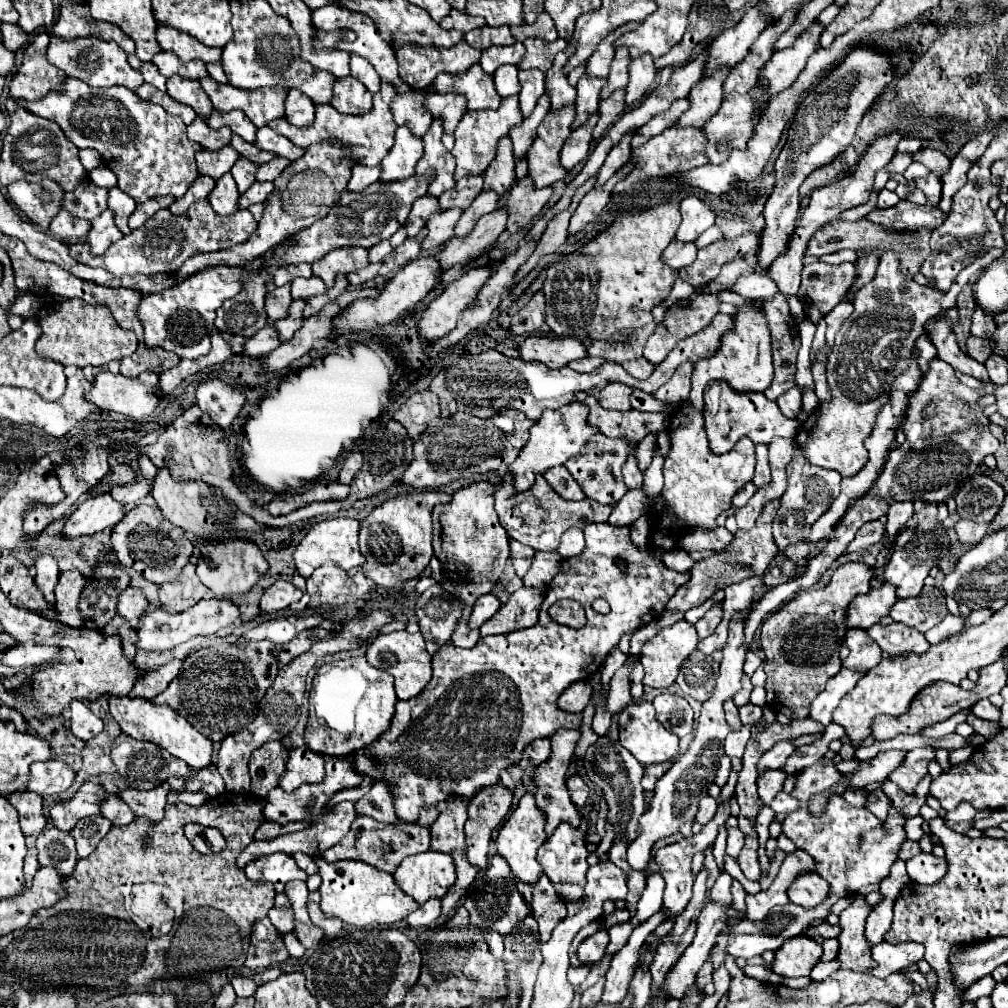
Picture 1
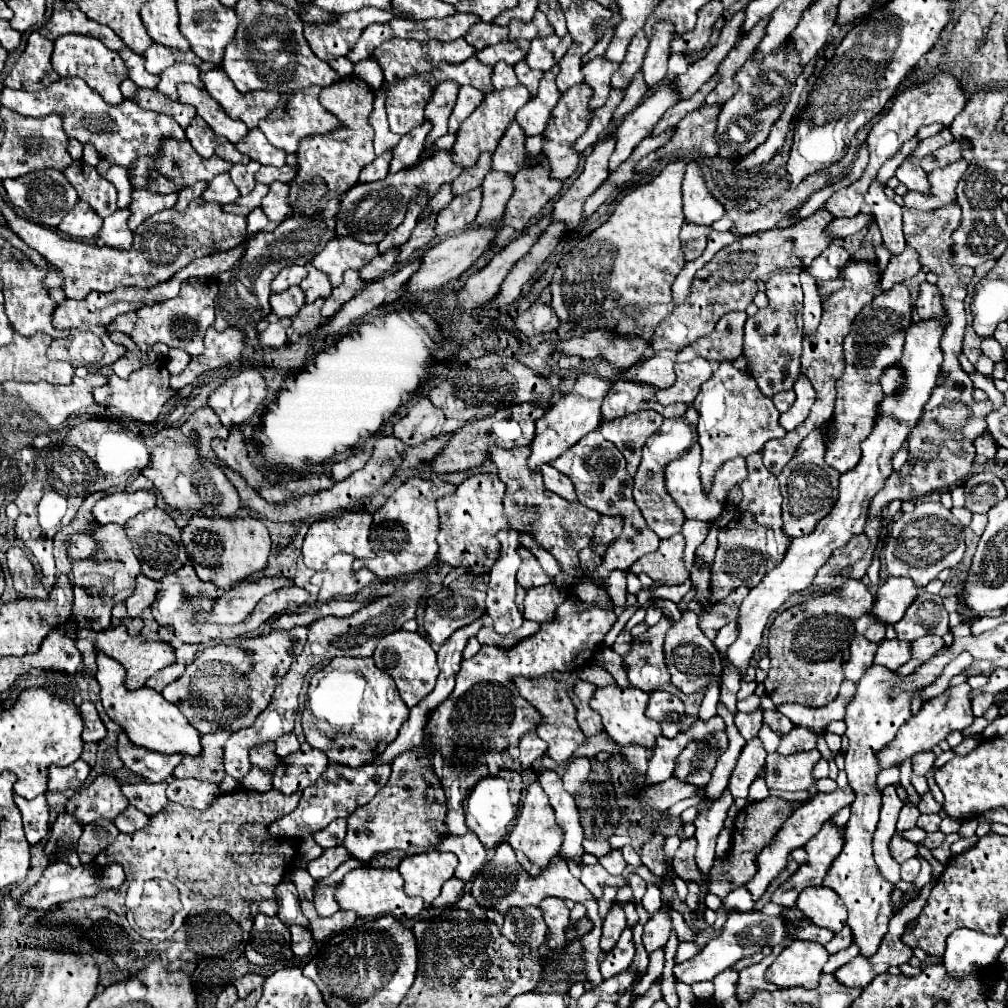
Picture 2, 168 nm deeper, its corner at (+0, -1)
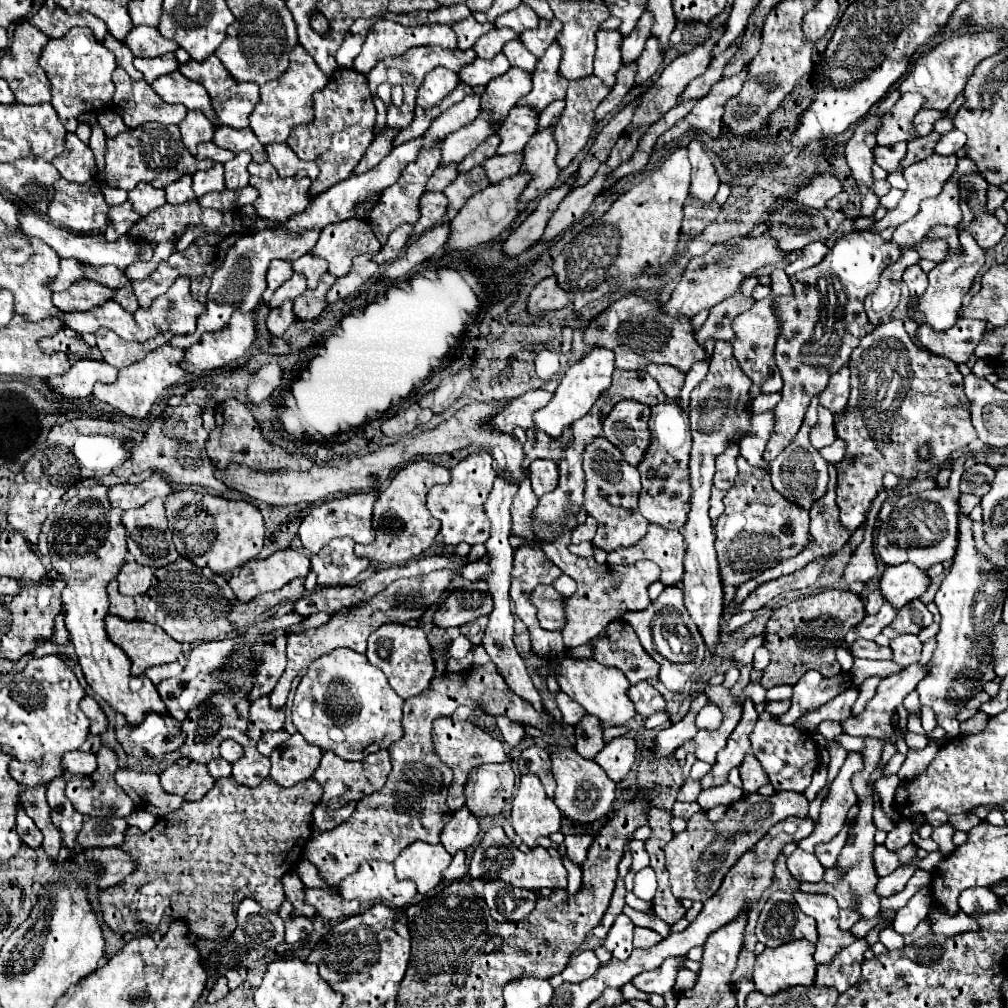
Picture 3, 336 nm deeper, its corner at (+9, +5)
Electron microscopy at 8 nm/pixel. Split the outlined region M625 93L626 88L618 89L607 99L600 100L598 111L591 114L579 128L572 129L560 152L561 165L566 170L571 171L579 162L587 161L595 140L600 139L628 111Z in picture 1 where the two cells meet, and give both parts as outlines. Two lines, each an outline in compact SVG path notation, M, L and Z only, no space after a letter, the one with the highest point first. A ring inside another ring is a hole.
M626 88L618 89L607 99L600 100L598 107L600 118L592 133L594 140L600 139L611 128L612 124L615 124L625 111L628 111L628 104L624 101L625 93Z
M595 111L589 116L586 123L579 128L572 129L569 138L565 140L560 152L561 165L566 170L571 171L579 162L587 161L591 148L595 142L592 133L597 122L599 122L600 113Z

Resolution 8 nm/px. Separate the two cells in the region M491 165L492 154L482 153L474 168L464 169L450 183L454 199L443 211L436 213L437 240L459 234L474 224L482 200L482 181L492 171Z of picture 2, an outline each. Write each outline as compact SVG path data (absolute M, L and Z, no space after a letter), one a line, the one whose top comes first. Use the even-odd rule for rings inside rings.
M482 153L482 156L479 156L479 160L477 160L474 168L464 169L461 174L450 183L452 194L454 196L463 196L466 193L470 193L472 189L481 186L487 173L492 171L491 165L492 154Z
M481 186L463 196L454 196L443 211L436 213L434 231L437 240L459 234L462 230L472 226L477 218L481 200Z

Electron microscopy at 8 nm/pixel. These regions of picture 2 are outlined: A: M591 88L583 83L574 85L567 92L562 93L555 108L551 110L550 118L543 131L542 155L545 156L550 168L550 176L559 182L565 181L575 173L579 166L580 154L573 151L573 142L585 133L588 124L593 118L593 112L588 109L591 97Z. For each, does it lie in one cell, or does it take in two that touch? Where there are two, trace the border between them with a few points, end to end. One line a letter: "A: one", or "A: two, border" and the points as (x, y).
A: one

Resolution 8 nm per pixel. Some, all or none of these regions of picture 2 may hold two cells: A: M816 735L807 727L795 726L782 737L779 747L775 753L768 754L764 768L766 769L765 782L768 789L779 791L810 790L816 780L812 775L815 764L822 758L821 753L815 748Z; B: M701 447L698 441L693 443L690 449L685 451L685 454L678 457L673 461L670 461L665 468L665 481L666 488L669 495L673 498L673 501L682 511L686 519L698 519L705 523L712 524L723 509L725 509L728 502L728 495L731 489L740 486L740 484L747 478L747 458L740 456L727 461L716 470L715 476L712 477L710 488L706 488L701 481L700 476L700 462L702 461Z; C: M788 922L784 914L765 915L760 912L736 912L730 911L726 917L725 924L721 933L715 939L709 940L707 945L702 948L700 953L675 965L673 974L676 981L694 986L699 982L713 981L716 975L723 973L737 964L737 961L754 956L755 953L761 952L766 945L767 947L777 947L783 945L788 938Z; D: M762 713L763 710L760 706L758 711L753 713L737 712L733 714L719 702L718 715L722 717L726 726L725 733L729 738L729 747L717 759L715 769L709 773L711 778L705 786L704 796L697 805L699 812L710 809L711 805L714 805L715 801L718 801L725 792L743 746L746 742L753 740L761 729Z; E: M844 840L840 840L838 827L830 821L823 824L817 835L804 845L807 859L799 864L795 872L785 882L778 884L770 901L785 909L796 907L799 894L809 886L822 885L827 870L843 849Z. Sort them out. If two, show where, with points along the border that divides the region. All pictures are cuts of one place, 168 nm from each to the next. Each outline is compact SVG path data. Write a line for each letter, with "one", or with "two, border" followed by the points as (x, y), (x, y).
A: two, border (814, 748), (787, 755), (776, 752)
B: one
C: one
D: two, border (735, 714), (733, 717), (734, 725), (746, 741)
E: one

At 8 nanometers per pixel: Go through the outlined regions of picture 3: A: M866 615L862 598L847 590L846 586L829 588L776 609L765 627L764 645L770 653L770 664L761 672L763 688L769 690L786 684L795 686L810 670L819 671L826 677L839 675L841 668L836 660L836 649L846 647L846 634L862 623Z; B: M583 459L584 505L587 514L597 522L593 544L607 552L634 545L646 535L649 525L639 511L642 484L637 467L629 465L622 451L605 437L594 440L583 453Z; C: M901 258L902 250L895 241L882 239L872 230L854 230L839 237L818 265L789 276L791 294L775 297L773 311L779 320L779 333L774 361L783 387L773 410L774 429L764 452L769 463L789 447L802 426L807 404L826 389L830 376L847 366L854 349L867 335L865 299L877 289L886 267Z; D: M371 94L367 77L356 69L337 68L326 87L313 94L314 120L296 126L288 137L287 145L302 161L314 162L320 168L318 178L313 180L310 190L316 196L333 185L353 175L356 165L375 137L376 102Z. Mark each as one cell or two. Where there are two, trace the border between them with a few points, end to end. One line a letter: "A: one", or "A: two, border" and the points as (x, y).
A: one
B: one
C: one
D: one

